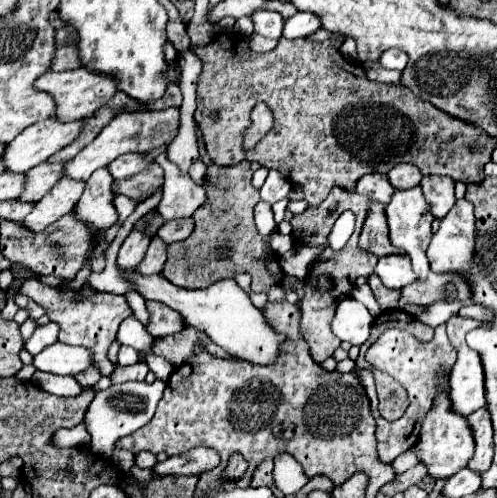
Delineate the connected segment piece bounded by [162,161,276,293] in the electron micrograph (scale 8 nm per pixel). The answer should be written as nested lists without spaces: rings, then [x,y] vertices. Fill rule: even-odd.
[[[242,161],[232,167],[208,167],[208,201],[196,209],[192,215],[196,227],[192,235],[184,241],[168,245],[168,259],[162,269],[162,275],[184,289],[206,289],[208,285],[232,277],[236,273],[252,275],[252,291],[264,293],[268,287],[276,285],[266,267],[268,241],[270,237],[260,237],[254,225],[254,195],[260,195],[252,185],[252,169],[248,161]],[[220,249],[228,251],[228,257],[216,257]]]

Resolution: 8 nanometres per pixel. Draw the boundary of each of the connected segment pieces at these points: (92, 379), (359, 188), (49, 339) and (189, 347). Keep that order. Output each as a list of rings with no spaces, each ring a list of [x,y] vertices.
[[[89,367],[87,370],[74,375],[74,378],[82,388],[94,385],[100,378],[100,372],[95,367]]]
[[[364,175],[356,185],[356,193],[362,193],[372,201],[388,205],[394,189],[386,179],[386,175]]]
[[[48,323],[44,327],[38,327],[30,339],[26,339],[24,349],[32,355],[40,353],[44,347],[52,345],[54,341],[58,341],[58,325],[56,323]]]
[[[192,326],[158,340],[152,347],[152,353],[168,359],[174,367],[178,367],[194,355],[194,349],[199,344],[214,357],[234,358]]]

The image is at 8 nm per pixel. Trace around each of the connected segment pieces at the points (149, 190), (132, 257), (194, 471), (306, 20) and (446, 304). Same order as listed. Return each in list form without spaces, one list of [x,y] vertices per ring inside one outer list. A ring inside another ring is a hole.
[[[150,163],[148,169],[136,173],[128,179],[118,179],[112,183],[112,191],[116,195],[126,195],[134,203],[140,203],[154,195],[164,185],[164,171],[158,163]]]
[[[134,229],[134,231],[126,237],[126,241],[122,243],[122,247],[120,247],[118,263],[120,263],[122,267],[136,267],[136,265],[142,261],[144,253],[146,253],[146,249],[148,249],[148,243],[150,243],[150,237],[144,235],[142,231],[136,231],[136,229]]]
[[[196,447],[182,455],[168,457],[162,463],[156,463],[154,471],[160,475],[202,475],[216,465],[220,465],[220,455],[214,449]]]
[[[298,11],[298,13],[292,15],[290,19],[286,19],[282,37],[288,37],[288,39],[306,37],[306,35],[312,35],[314,31],[318,31],[318,29],[320,29],[320,19],[318,19],[314,13]]]
[[[438,299],[432,305],[428,305],[422,313],[416,315],[418,321],[422,321],[428,327],[438,327],[442,323],[446,323],[452,315],[456,315],[460,311],[462,303],[460,301],[446,301],[446,299]]]

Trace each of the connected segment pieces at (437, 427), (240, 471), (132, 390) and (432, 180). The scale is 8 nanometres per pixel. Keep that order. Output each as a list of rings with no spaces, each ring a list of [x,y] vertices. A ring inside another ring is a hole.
[[[446,393],[436,397],[436,405],[430,409],[426,419],[422,421],[416,449],[418,449],[418,461],[426,467],[432,479],[448,479],[456,475],[460,469],[464,469],[468,461],[472,459],[472,453],[474,453],[472,431],[468,429],[466,417],[460,417],[448,409]]]
[[[232,455],[230,457],[230,461],[228,461],[228,467],[224,469],[224,479],[240,479],[242,475],[244,475],[244,471],[246,471],[246,461],[242,459],[242,455]]]
[[[128,381],[122,385],[112,385],[106,391],[98,391],[84,415],[86,427],[92,435],[92,441],[90,441],[92,453],[96,453],[98,457],[110,457],[114,451],[114,443],[120,437],[130,435],[136,429],[144,427],[154,417],[158,401],[162,399],[162,391],[164,391],[162,381],[154,381],[152,385],[148,385],[146,381],[140,381],[140,383]]]
[[[424,177],[420,183],[424,197],[430,201],[430,209],[434,213],[436,219],[444,219],[444,215],[448,215],[448,209],[452,209],[452,205],[456,203],[454,197],[454,183],[450,181],[450,177]]]

